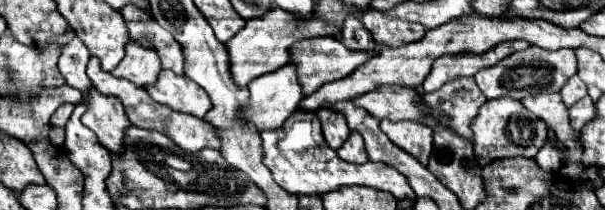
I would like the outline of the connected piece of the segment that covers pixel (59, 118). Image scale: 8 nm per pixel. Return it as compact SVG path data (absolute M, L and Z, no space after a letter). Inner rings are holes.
M66 103L61 105L56 112L52 115L50 122L53 126L64 128L68 122L75 105Z

